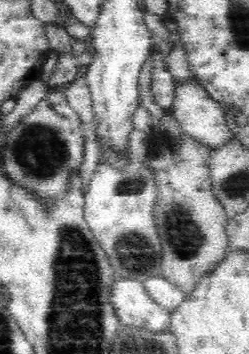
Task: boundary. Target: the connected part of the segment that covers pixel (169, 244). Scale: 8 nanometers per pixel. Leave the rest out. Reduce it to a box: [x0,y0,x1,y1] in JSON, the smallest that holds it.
[142,132,230,295]

